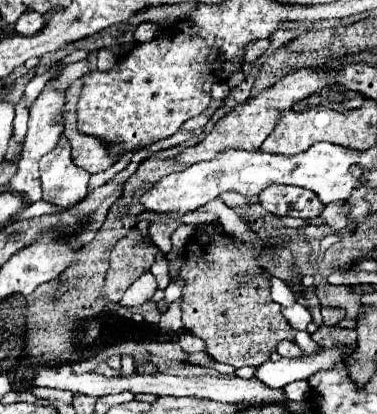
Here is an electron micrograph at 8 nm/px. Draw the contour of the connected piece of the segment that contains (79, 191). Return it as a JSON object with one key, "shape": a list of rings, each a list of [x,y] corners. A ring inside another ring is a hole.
{"shape":[[[61,134],[57,146],[41,158],[41,184],[43,184],[43,200],[69,208],[81,202],[87,196],[89,172],[73,166],[69,140]]]}

